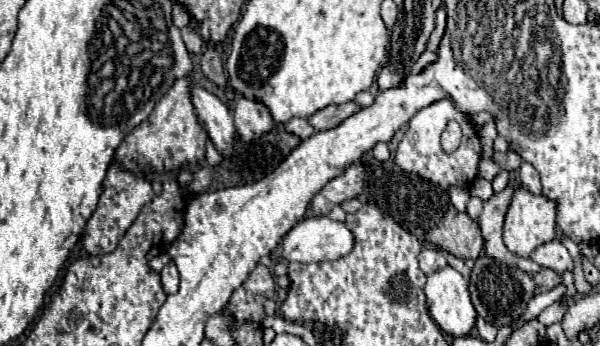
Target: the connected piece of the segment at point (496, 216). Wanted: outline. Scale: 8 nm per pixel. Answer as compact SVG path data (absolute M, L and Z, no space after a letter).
M512 184L500 194L494 194L490 200L484 202L484 210L480 216L480 228L484 238L484 252L492 256L494 260L500 260L504 264L516 264L516 268L524 272L540 272L542 269L536 262L528 258L520 258L514 252L508 252L506 244L502 242L502 224L512 198Z

